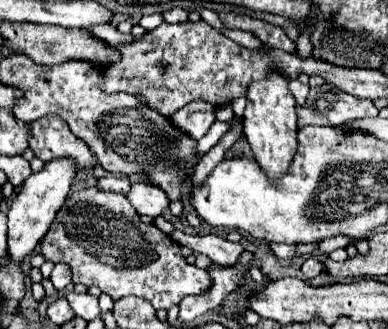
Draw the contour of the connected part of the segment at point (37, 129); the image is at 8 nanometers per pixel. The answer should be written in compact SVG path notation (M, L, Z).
M49 115L29 123L29 149L41 161L51 161L59 157L73 157L79 171L91 169L93 155L89 147L69 133L69 127L61 117Z

